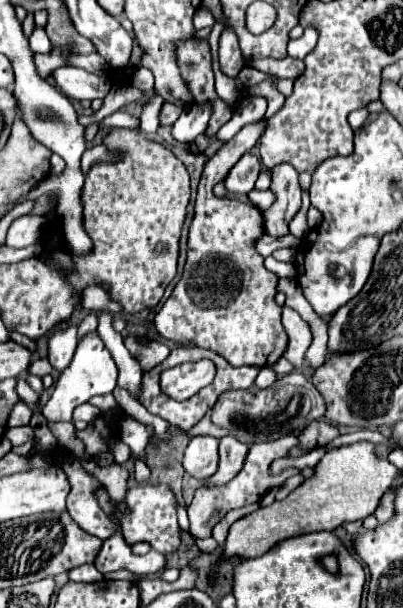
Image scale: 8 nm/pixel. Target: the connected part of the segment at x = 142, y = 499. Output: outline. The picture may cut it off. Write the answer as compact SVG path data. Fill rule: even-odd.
M138 485L128 489L126 503L130 507L130 515L120 515L116 509L116 515L120 519L120 529L128 545L134 545L138 541L148 541L154 551L160 553L172 553L180 545L180 527L176 521L176 497L166 485Z

